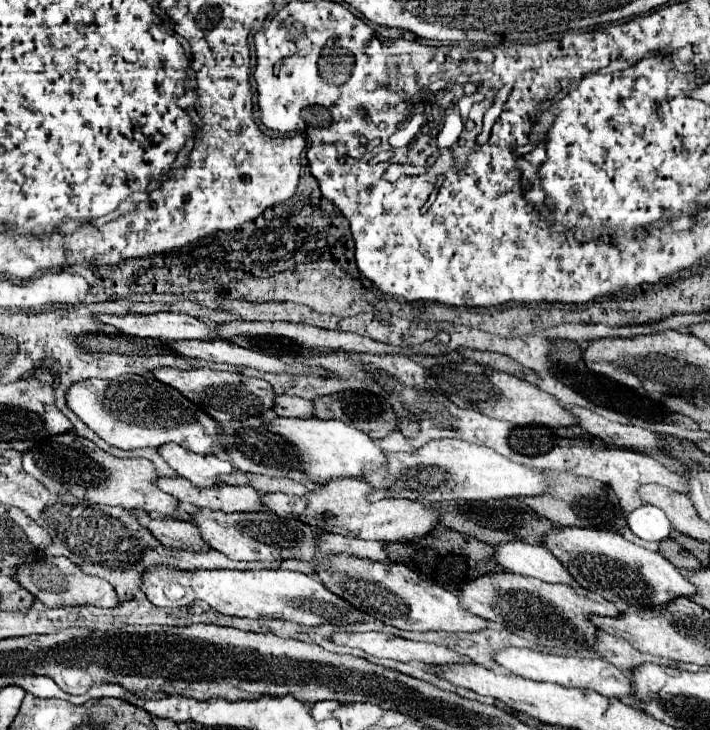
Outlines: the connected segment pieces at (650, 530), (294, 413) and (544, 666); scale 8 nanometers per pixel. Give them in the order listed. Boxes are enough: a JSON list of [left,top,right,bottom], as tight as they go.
[[627,505,673,541],[273,395,313,419],[495,649,633,697]]

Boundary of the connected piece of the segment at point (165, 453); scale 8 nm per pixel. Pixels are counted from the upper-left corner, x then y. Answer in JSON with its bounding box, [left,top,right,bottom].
[157,443,235,487]

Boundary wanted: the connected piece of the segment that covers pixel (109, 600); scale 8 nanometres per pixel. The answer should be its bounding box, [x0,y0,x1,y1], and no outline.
[15,557,121,609]

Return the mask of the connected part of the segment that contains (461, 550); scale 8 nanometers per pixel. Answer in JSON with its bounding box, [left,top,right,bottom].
[387,527,505,593]

